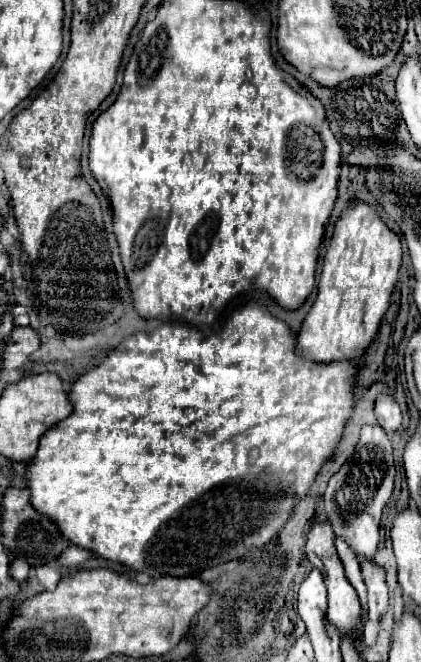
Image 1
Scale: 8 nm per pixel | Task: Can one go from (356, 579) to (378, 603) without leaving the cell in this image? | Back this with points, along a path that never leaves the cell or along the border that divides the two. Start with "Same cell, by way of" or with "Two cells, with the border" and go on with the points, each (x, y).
Two cells, with the border (360, 558), (359, 561), (361, 564), (361, 573), (367, 590), (367, 620)

